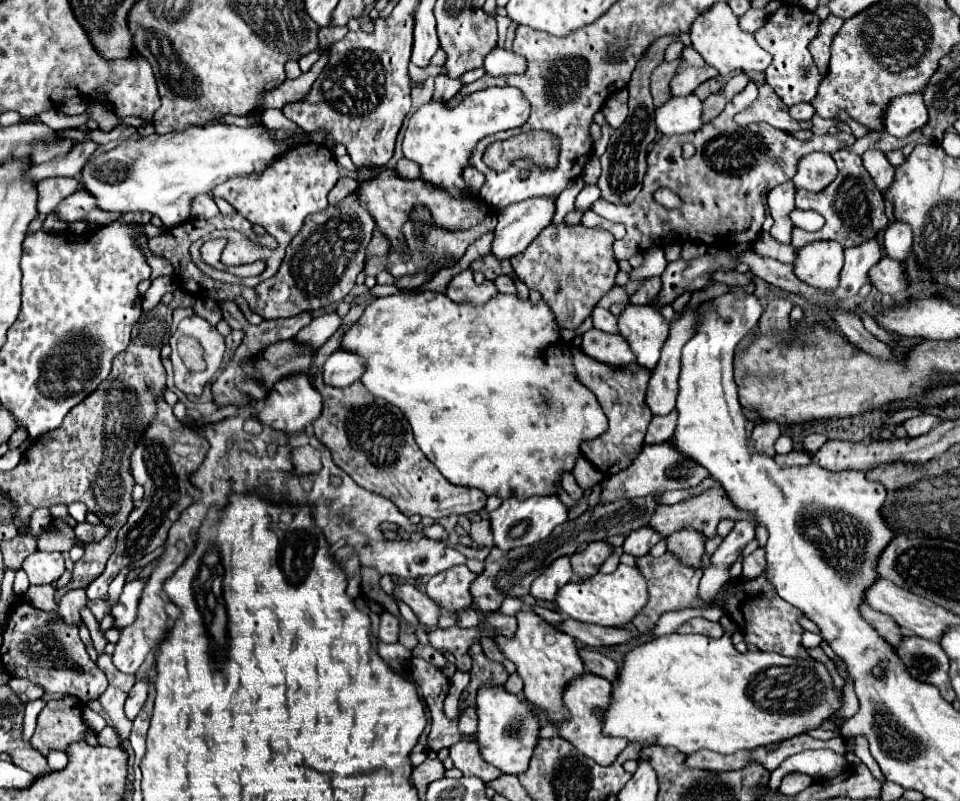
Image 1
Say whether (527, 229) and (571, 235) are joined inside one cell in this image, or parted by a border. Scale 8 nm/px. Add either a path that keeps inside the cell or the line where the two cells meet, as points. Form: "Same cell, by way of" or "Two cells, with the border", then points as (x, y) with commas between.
Two cells, with the border (509, 259), (523, 252), (538, 237), (538, 234), (553, 222)

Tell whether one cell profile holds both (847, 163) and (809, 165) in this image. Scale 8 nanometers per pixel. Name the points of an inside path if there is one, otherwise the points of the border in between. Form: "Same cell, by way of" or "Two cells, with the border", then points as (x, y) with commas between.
Two cells, with the border (797, 189), (804, 189), (815, 193), (825, 190), (826, 186), (829, 186), (838, 175), (838, 169), (832, 155)

